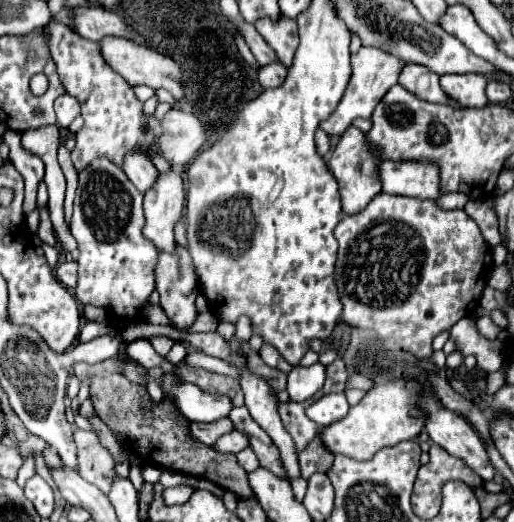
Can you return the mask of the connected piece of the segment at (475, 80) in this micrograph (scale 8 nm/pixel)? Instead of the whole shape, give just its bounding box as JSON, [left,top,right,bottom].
[440,74,488,108]

